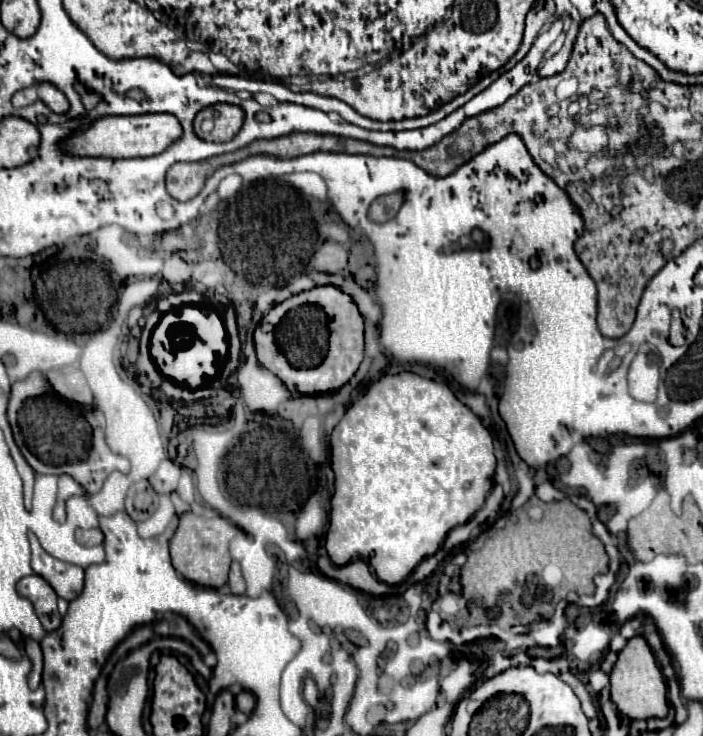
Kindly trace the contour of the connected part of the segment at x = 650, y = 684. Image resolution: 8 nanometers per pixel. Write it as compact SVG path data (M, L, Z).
M640 635L632 637L626 643L626 647L618 653L618 661L610 673L610 685L612 685L612 701L616 703L618 711L628 715L630 719L666 717L670 711L664 677L660 673L660 667L654 659L652 649L648 647L646 639Z

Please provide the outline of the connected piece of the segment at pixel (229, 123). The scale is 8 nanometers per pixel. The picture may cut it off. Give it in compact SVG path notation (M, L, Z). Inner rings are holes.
M218 103L218 105L212 105L212 107L198 111L198 115L194 119L194 133L204 141L222 143L222 141L230 141L240 131L242 121L244 121L244 113L240 107ZM206 117L214 119L214 129L210 133L204 133L200 129L200 125Z

